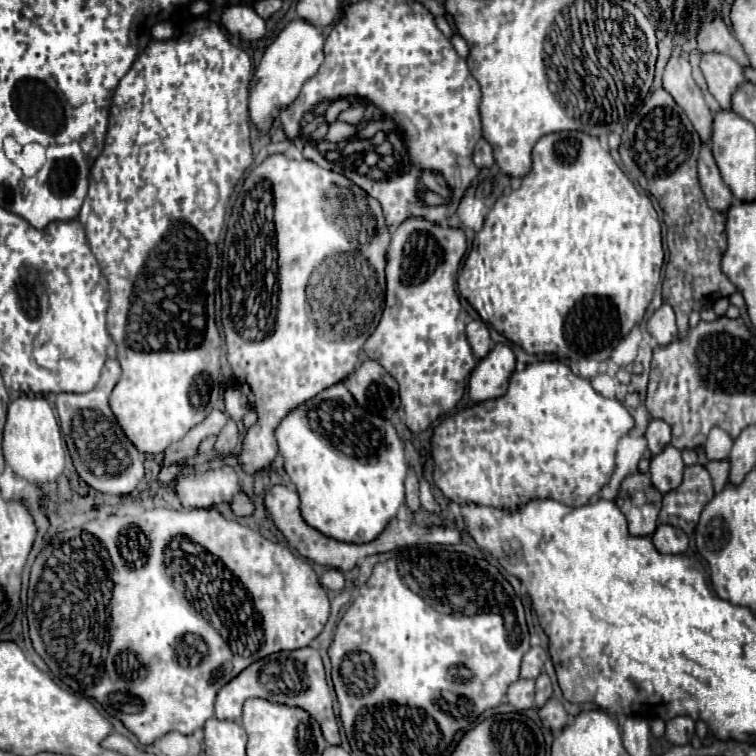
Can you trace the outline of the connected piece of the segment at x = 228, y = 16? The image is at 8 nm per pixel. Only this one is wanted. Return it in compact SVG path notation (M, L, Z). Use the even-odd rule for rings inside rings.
M232 5L224 9L220 15L220 21L230 35L240 39L256 41L266 33L264 19L258 17L256 11L248 5Z

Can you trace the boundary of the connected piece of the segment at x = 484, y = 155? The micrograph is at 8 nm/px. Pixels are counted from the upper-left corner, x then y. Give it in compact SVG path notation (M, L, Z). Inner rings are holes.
M484 139L478 141L478 145L476 145L476 149L474 149L474 155L472 155L472 161L474 161L474 165L476 165L478 169L482 169L482 167L492 167L492 163L494 163L492 147L490 147Z

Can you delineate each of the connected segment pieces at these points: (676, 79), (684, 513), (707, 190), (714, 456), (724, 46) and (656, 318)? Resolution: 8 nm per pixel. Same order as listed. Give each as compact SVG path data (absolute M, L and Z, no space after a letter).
M682 55L670 57L666 71L662 75L662 85L674 97L674 101L686 111L700 139L708 141L712 131L712 111L706 107L704 97L692 79L692 67L686 57Z
M700 465L686 467L682 485L664 495L658 521L680 527L688 535L692 535L702 509L706 507L706 503L710 503L712 497L714 489L708 471Z
M702 143L702 147L700 147L698 179L700 179L700 185L704 189L704 195L706 195L708 203L710 203L710 207L724 213L730 207L730 203L734 201L734 197L732 197L730 187L722 181L720 171L716 167L716 161L712 157L712 151L710 151L710 147L706 143Z
M714 427L708 435L708 441L706 441L706 457L708 461L722 461L722 459L728 459L730 455L730 449L732 449L732 437L720 429L720 427Z
M718 11L712 13L710 21L698 21L696 43L700 51L722 51L734 57L740 65L748 65L748 57L740 45L740 41L730 33L726 23L720 19Z
M662 303L662 307L654 311L654 315L648 321L648 333L660 345L672 343L676 339L676 315L668 303Z

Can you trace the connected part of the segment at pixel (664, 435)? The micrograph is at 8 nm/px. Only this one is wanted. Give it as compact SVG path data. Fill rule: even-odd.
M652 419L650 425L648 425L648 431L646 431L646 439L648 439L648 449L652 455L658 455L662 453L662 449L670 443L670 425L664 423L664 421L658 421L658 419Z

